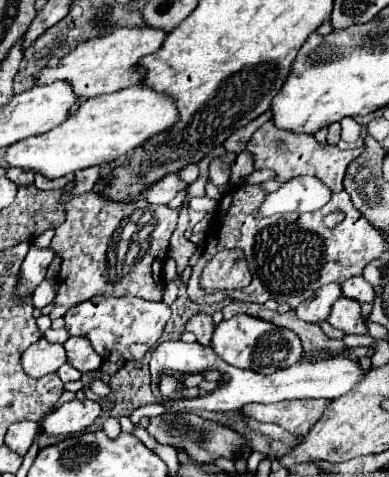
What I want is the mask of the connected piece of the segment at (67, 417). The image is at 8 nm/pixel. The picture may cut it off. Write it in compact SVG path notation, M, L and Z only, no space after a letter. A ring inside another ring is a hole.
M74 399L64 403L62 407L58 407L54 413L50 413L42 427L44 433L48 435L60 435L60 437L68 437L74 433L84 431L86 427L90 427L94 423L94 419L100 415L100 403L98 401L90 401L90 399Z

